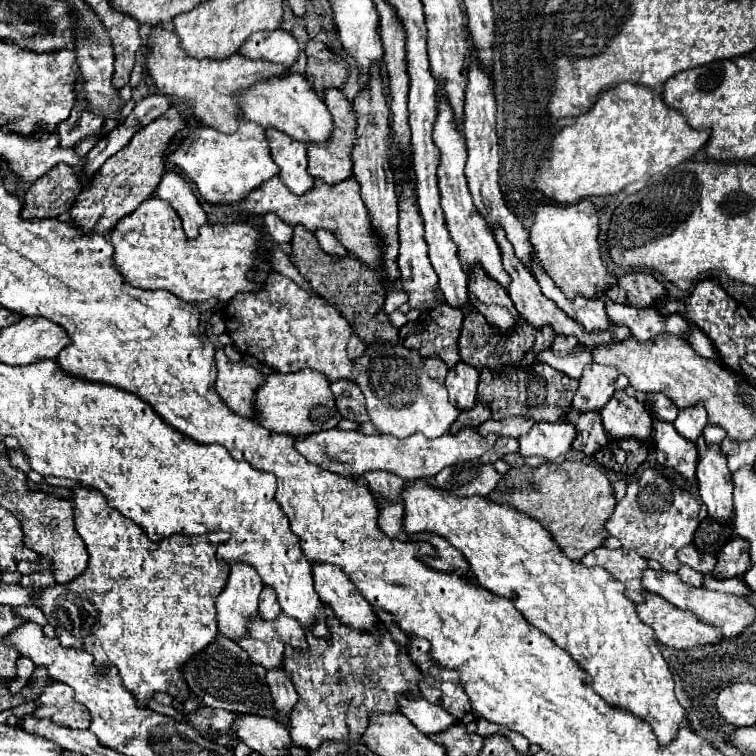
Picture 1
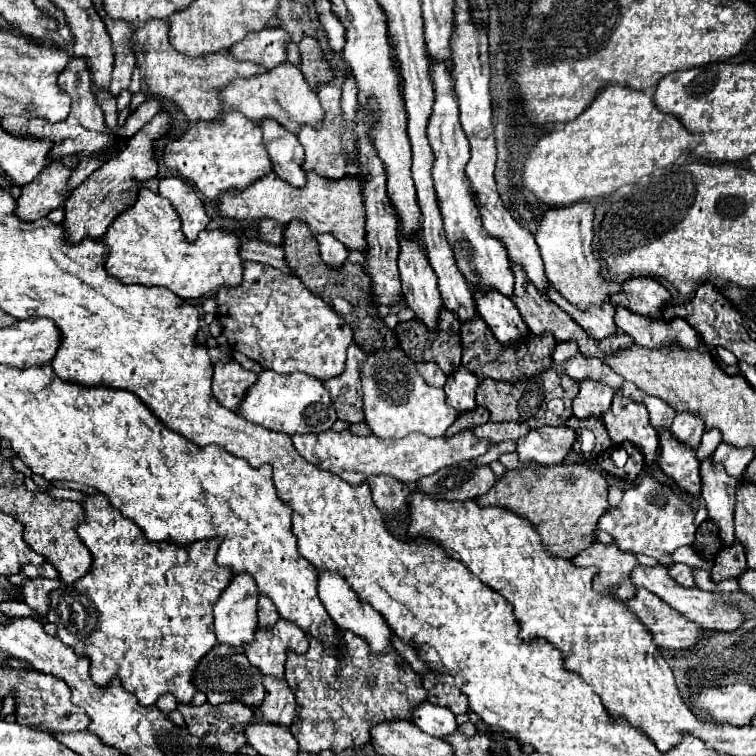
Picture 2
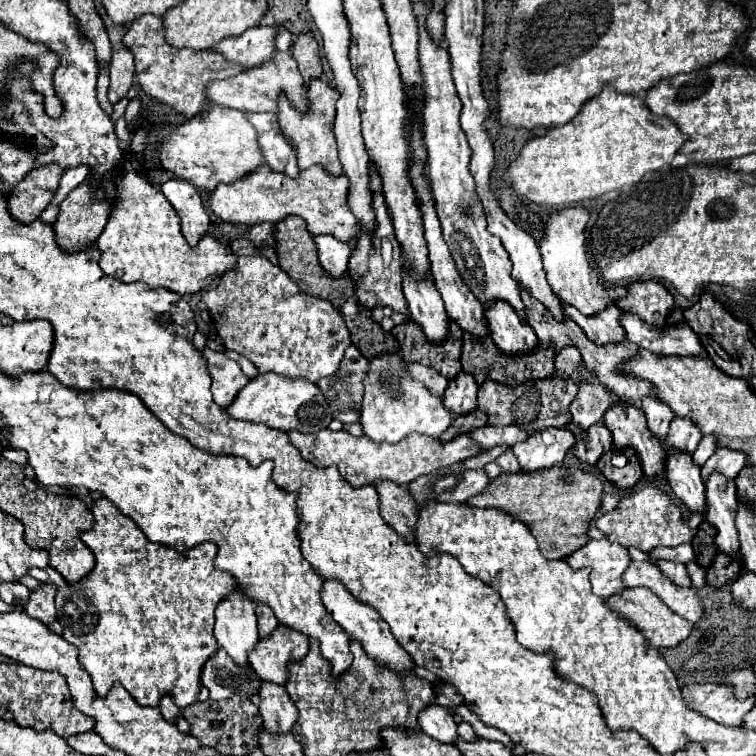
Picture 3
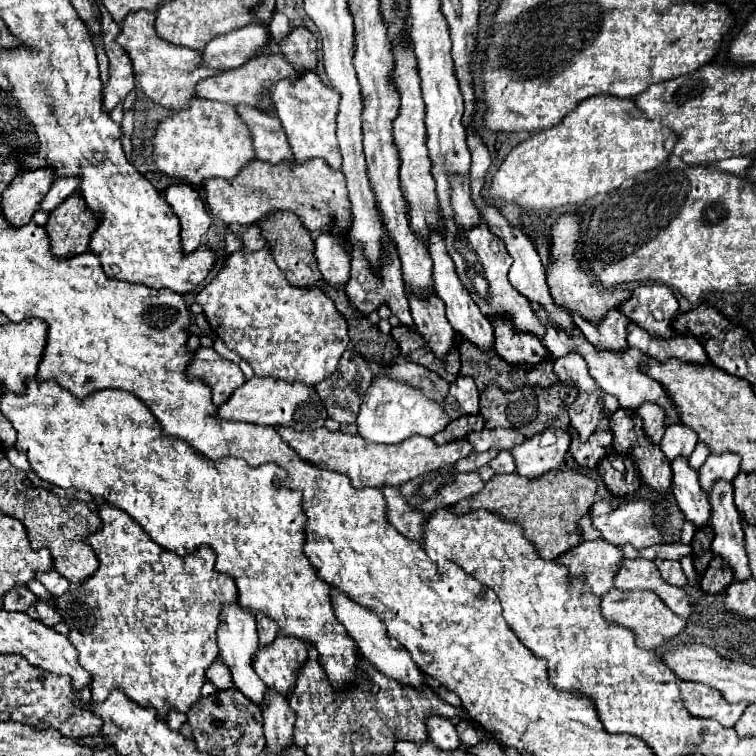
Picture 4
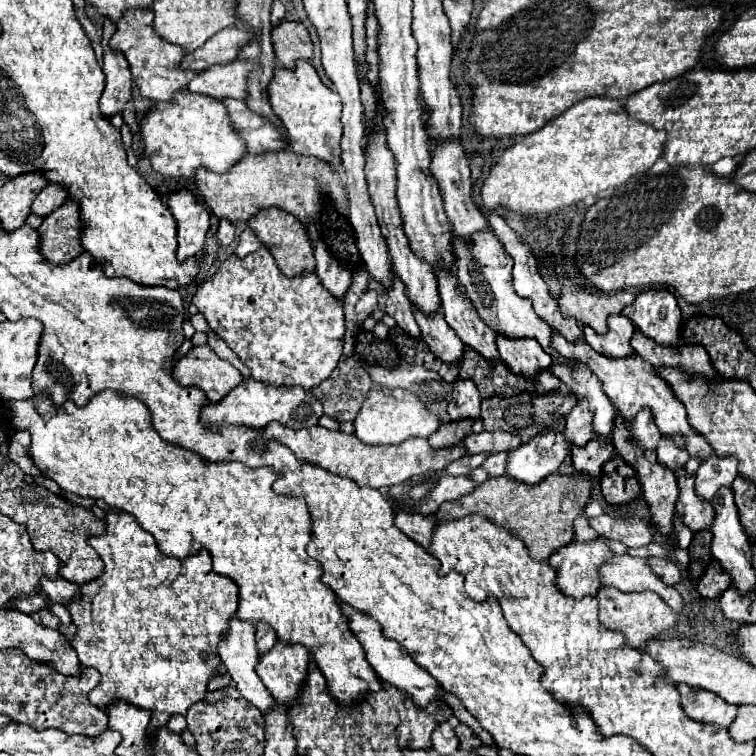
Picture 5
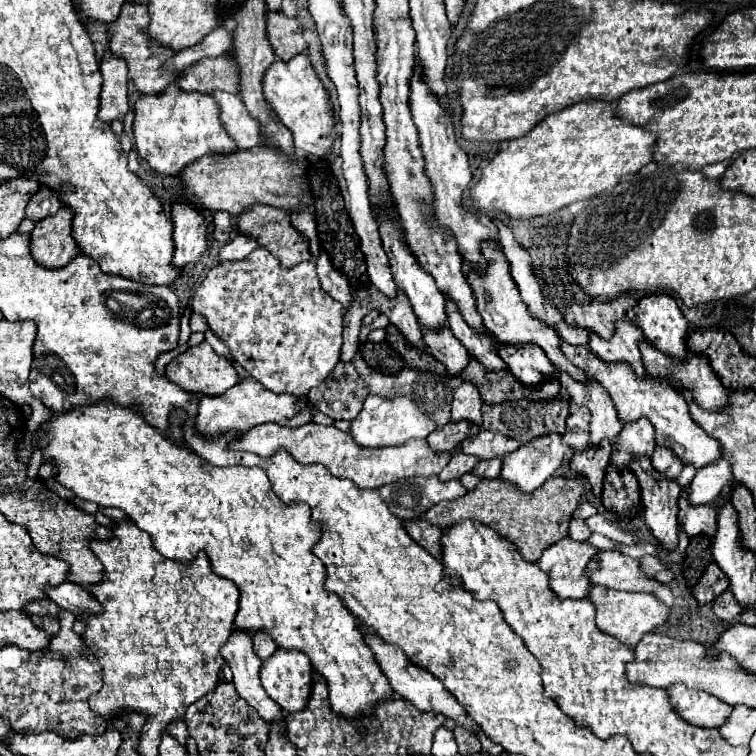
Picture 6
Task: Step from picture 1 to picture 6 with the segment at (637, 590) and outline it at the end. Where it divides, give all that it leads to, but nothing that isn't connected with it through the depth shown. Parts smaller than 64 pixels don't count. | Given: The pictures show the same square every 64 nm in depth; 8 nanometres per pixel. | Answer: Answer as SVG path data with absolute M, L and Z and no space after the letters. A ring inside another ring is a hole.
M564 538L544 550L536 564L550 574L550 588L558 598L586 598L592 588L592 582L586 576L588 562L598 552L600 550L588 542Z

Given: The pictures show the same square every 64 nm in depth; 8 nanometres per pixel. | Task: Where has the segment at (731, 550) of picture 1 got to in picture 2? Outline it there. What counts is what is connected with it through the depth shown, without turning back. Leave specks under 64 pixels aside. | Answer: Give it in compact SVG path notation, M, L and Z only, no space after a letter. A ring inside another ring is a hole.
M736 540L732 546L724 546L718 552L710 574L714 582L720 582L720 578L722 580L738 578L744 570L746 570L746 552L744 552L744 546Z

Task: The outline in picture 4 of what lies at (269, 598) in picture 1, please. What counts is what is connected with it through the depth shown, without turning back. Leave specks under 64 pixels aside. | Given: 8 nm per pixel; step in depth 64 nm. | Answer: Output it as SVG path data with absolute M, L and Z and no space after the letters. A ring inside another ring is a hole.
M256 614L256 622L258 622L258 634L260 634L260 646L268 646L278 632L278 626L272 618L268 618L266 614Z

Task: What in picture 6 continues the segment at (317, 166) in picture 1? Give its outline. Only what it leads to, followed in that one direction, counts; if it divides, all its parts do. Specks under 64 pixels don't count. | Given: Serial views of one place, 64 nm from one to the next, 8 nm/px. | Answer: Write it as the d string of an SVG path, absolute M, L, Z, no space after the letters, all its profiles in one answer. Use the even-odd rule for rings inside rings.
M298 54L290 62L282 62L280 58L276 58L276 62L264 74L264 96L276 116L282 120L282 124L292 132L298 152L316 158L330 156L338 138L338 116L334 114L334 104L328 90L316 76L306 54Z

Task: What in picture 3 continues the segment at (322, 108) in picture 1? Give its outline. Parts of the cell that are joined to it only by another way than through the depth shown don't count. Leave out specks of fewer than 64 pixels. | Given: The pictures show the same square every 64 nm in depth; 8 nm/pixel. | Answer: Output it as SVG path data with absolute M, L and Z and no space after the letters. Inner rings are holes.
M276 52L274 60L268 62L266 66L248 68L234 78L210 82L206 94L214 104L220 104L226 108L236 108L240 112L274 112L276 114L280 94L284 94L292 102L296 112L300 112L300 114L306 114L308 106L310 106L310 102L306 98L306 84L302 80L302 74L298 72L298 64L290 54L284 54L284 52Z

